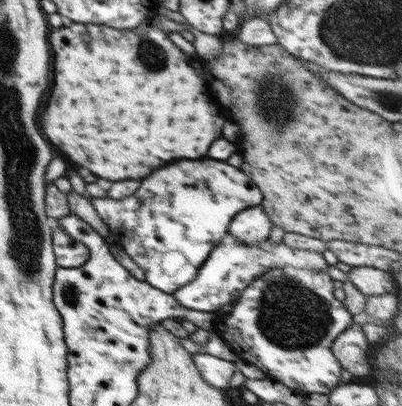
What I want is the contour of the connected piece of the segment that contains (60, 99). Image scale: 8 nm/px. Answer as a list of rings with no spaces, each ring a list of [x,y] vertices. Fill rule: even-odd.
[[[158,18],[151,21],[143,21],[139,26],[125,31],[121,29],[111,29],[107,25],[87,25],[84,23],[67,22],[69,27],[61,27],[57,31],[53,31],[49,35],[51,41],[51,49],[53,49],[53,89],[47,101],[47,107],[41,115],[41,129],[47,135],[47,139],[67,155],[67,159],[71,159],[73,163],[87,167],[91,173],[109,179],[109,181],[123,181],[123,179],[143,179],[147,177],[151,171],[163,167],[163,163],[171,163],[175,159],[201,159],[207,155],[207,149],[211,147],[211,143],[215,139],[221,137],[221,127],[223,127],[223,111],[215,99],[215,95],[211,93],[211,89],[207,87],[205,79],[197,73],[195,67],[189,65],[187,54],[175,45],[175,42],[169,38],[169,33],[159,25]]]

